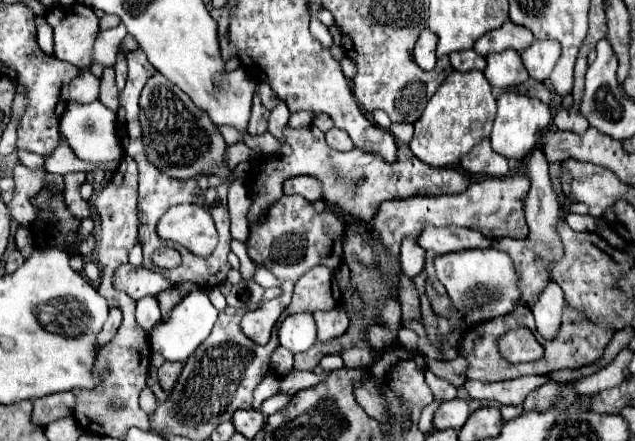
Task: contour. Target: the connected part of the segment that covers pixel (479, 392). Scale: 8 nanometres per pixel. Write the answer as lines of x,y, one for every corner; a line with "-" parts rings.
518,377
500,383
480,383
466,379
464,389
472,399
496,399
502,405
522,405
526,395
546,381
546,377

